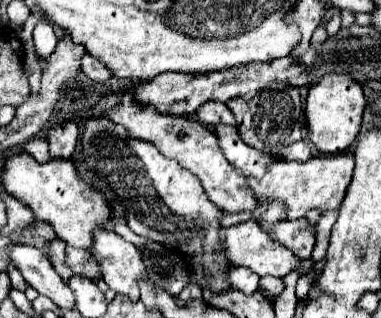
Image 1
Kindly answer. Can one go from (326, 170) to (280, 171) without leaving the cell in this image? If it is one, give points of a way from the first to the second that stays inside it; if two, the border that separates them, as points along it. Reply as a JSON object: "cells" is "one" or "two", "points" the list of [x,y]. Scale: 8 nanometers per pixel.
{"cells":"one","points":[[304,171]]}

